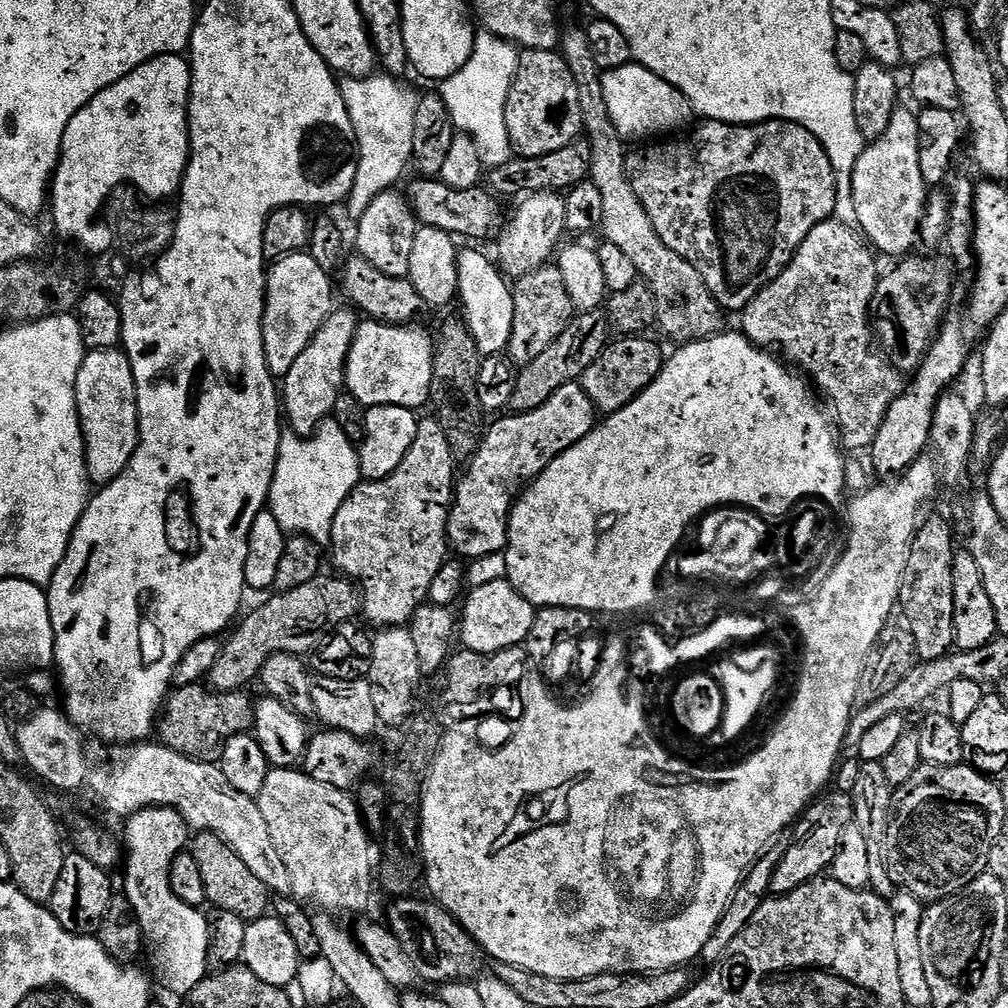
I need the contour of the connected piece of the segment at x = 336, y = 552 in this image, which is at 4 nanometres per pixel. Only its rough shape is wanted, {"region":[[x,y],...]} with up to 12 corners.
{"region":[[439,420],[332,523],[332,560],[373,627],[416,613],[441,671],[458,616],[420,606],[450,558],[457,461]]}

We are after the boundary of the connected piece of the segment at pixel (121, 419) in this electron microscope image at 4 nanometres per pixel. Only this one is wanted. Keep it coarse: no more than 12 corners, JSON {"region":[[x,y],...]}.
{"region":[[87,353],[76,379],[89,481],[126,470],[140,441],[134,370]]}

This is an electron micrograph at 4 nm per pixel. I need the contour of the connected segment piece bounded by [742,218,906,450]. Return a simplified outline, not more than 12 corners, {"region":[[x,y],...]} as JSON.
{"region":[[827,220],[742,310],[871,449],[905,377],[873,336],[882,275]]}

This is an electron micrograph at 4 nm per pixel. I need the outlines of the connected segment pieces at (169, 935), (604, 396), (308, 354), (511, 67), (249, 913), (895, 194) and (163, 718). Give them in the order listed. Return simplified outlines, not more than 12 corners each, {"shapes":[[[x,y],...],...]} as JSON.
{"shapes":[[[175,808],[127,817],[123,895],[151,975],[187,997],[209,975],[210,920],[170,890],[190,829]],[[648,338],[609,343],[579,383],[597,413],[622,410],[658,378]],[[337,307],[282,377],[287,427],[311,436],[345,387],[362,323]],[[484,30],[438,95],[488,170],[514,156],[502,117],[517,46]],[[218,834],[190,851],[213,909],[245,922],[269,915],[266,882]],[[900,106],[854,166],[856,221],[877,253],[920,240],[930,188],[917,113]],[[177,687],[159,743],[216,764],[222,742],[253,731],[247,691]]]}

